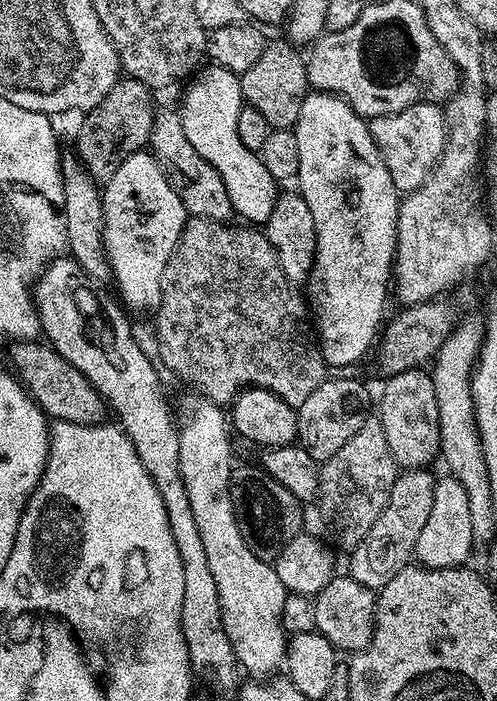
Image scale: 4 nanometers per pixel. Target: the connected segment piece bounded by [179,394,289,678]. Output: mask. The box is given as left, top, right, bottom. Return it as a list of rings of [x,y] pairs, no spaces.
[[[201,394],[191,395],[184,400],[184,424],[182,420],[179,425],[180,469],[190,498],[190,510],[194,510],[194,522],[198,522],[198,534],[202,537],[202,550],[206,550],[210,574],[214,574],[214,582],[218,585],[222,626],[226,630],[226,638],[230,638],[237,665],[252,675],[249,677],[268,678],[286,660],[282,602],[286,602],[289,593],[273,565],[254,554],[236,503],[232,501],[234,463],[229,417],[221,405]]]

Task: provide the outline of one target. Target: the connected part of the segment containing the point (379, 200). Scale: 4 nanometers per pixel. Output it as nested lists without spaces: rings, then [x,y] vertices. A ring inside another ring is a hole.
[[[309,91],[308,96],[302,102],[302,110],[298,113],[298,122],[294,129],[298,138],[298,174],[295,183],[306,206],[310,206],[310,214],[314,214],[314,232],[316,234],[316,257],[312,263],[312,275],[306,281],[306,300],[310,305],[310,316],[314,321],[315,331],[318,333],[320,353],[325,365],[329,369],[348,370],[351,364],[356,364],[364,355],[373,351],[378,340],[378,333],[382,328],[384,316],[384,303],[390,300],[390,281],[394,276],[394,261],[396,259],[396,223],[400,213],[401,197],[398,195],[390,170],[386,166],[383,156],[380,155],[380,148],[374,142],[372,129],[369,121],[359,116],[346,101],[340,96],[334,96],[331,92]]]

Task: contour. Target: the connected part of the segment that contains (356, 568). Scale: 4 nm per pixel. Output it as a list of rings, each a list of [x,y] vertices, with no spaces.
[[[410,468],[401,471],[394,482],[394,490],[390,490],[390,502],[386,502],[386,510],[382,510],[382,514],[378,514],[378,522],[370,526],[370,534],[366,534],[366,538],[362,538],[362,542],[358,542],[358,546],[351,549],[352,561],[349,562],[347,571],[366,587],[378,590],[386,586],[386,582],[390,582],[390,578],[394,578],[398,570],[413,563],[418,534],[422,534],[422,526],[426,526],[426,518],[430,518],[430,506],[434,506],[434,486],[437,477],[431,476],[430,473],[428,468]]]

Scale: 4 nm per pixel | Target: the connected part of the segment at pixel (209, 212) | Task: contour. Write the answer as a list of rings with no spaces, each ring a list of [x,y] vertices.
[[[164,108],[155,113],[152,122],[152,133],[148,139],[150,151],[156,161],[168,175],[168,181],[184,203],[189,217],[201,216],[207,220],[222,220],[225,222],[233,219],[234,213],[230,204],[230,194],[226,192],[226,185],[222,182],[222,174],[194,150],[190,138],[186,138],[186,130],[182,130],[179,111]]]

